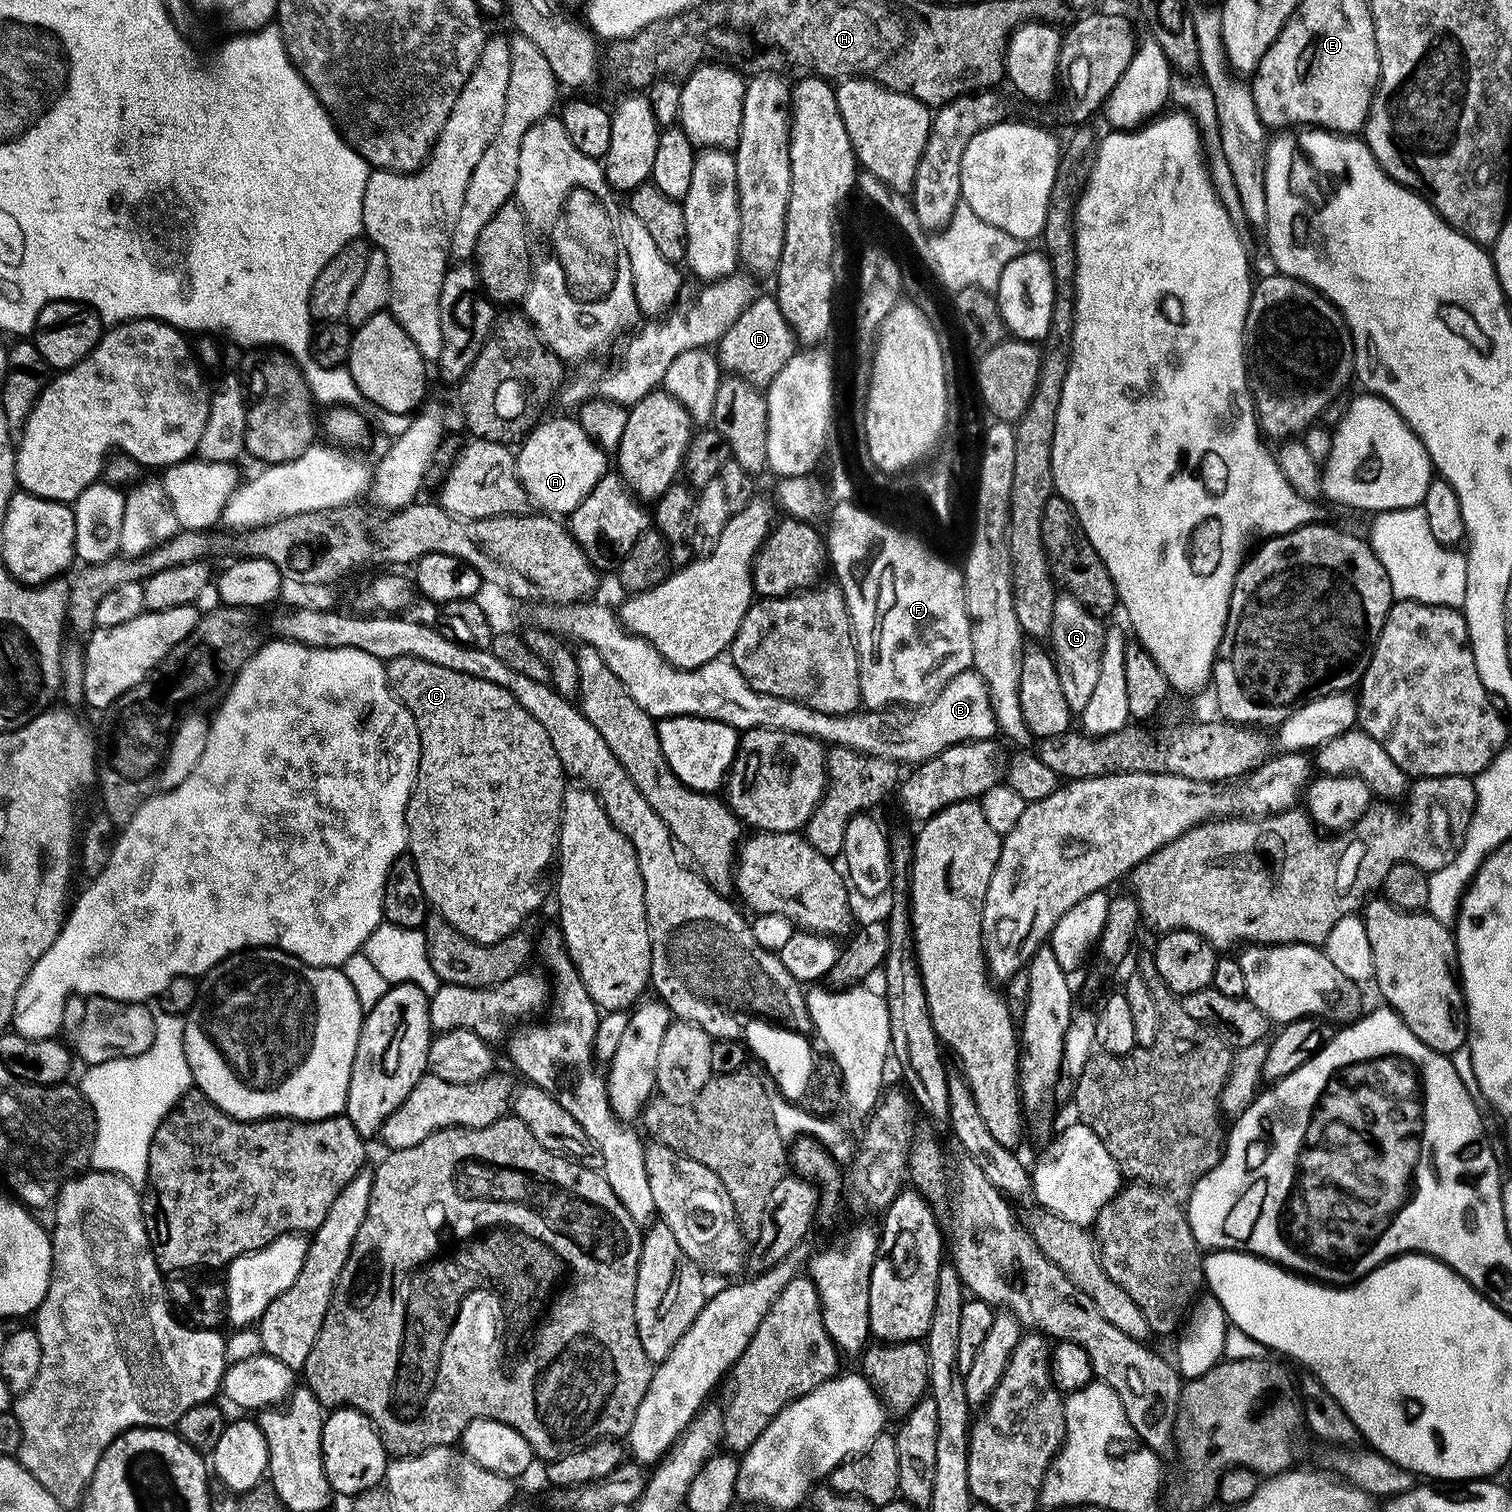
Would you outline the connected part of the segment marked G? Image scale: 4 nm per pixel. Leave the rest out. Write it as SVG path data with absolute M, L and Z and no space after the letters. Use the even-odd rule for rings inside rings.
M1069 594L1057 595L1054 602L1054 622L1050 637L1051 655L1056 662L1058 682L1062 682L1062 694L1066 694L1066 706L1080 714L1097 684L1099 659L1102 658L1105 625L1091 615L1089 610Z

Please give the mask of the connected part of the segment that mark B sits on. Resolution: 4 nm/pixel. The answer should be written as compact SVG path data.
M594 601L541 605L544 607L538 612L537 625L598 650L606 666L619 678L634 702L655 720L670 716L698 716L722 721L740 732L752 728L784 729L896 764L906 762L908 766L919 765L952 745L993 739L998 732L988 688L972 668L943 683L929 704L921 705L913 712L902 710L899 716L876 710L857 710L850 715L822 714L805 704L756 692L726 658L717 658L696 668L676 668L667 663L648 640L628 632L613 609L611 611L606 605Z

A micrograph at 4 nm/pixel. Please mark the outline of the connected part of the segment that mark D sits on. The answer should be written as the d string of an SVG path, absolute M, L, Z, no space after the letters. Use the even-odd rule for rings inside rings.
M775 298L753 300L718 343L721 369L728 374L739 374L757 386L769 385L797 351L798 341Z

